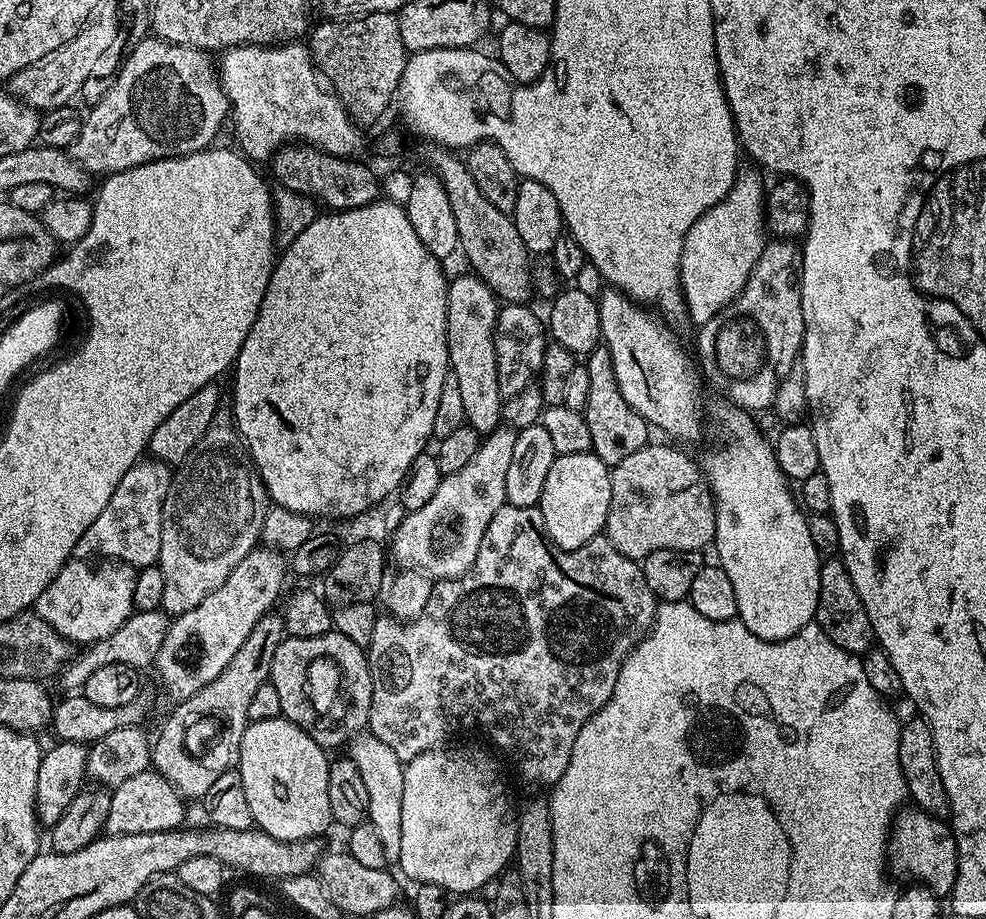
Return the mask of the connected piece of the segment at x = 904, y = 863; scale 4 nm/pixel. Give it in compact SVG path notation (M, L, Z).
M904 810L897 815L888 842L888 864L893 873L913 876L930 891L937 894L951 893L956 881L958 850L951 827L941 817L919 810Z

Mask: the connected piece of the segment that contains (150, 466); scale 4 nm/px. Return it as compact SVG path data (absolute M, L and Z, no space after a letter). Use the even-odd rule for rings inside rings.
M155 458L141 459L139 464L126 470L122 482L118 482L118 490L114 490L110 502L106 502L106 510L94 518L78 542L75 555L88 558L99 553L101 557L120 560L137 570L157 563L162 546L162 506L166 502L173 475L169 465ZM99 548L100 552L96 552Z

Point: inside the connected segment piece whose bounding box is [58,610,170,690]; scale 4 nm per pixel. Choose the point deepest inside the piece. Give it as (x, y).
(136, 643)

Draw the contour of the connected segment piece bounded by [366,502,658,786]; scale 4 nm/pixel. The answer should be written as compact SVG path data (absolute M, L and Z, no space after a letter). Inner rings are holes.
M505 502L490 518L490 526L486 526L486 534L482 538L482 546L478 546L478 554L474 558L474 566L453 580L441 580L433 583L430 602L426 602L426 610L422 610L422 626L401 622L391 615L381 615L374 622L374 634L366 646L368 669L372 675L372 697L370 698L370 714L367 731L378 738L378 742L386 742L394 754L402 762L418 758L431 748L441 747L447 736L460 732L463 728L480 728L484 736L493 744L493 749L501 748L512 759L514 767L520 771L524 780L532 784L548 784L555 786L566 774L566 766L570 762L570 754L574 750L574 742L578 742L578 730L586 726L586 722L614 694L614 682L618 682L618 674L624 665L624 659L633 647L640 643L652 624L656 621L658 601L656 595L646 586L644 569L637 561L617 550L608 541L607 535L596 536L586 546L578 546L578 550L567 552L559 548L548 536L546 522L542 518L539 507L516 508Z

